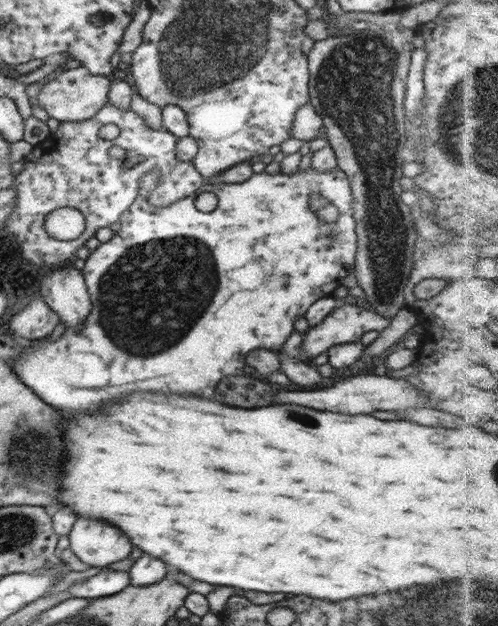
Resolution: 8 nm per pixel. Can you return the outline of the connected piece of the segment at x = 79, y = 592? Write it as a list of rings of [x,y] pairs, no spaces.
[[[101,571],[81,584],[70,587],[71,598],[93,601],[97,598],[115,595],[129,586],[129,572]]]

